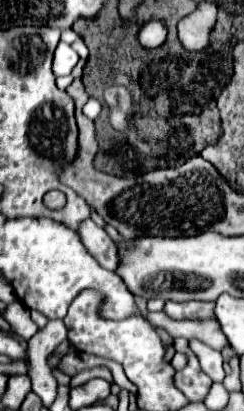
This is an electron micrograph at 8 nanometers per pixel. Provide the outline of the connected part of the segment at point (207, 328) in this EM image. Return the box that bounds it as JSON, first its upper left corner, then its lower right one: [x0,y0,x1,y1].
[147,312,227,350]

